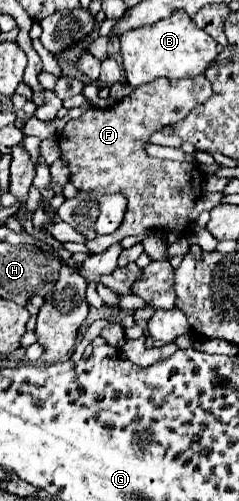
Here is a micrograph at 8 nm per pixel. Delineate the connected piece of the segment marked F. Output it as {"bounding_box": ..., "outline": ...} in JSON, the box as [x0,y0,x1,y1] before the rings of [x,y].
{"bounding_box":[59,77,211,251],"outline":[[[207,77],[159,79],[133,89],[131,95],[107,109],[91,107],[79,119],[67,121],[59,135],[59,147],[61,161],[69,167],[69,181],[75,189],[87,193],[121,193],[127,199],[123,225],[115,233],[87,240],[85,245],[89,251],[105,251],[127,235],[143,235],[151,229],[163,229],[173,235],[189,231],[189,213],[203,193],[203,173],[197,171],[195,161],[175,163],[153,159],[145,153],[143,145],[153,131],[181,121],[193,107],[205,103],[211,95]]]}

